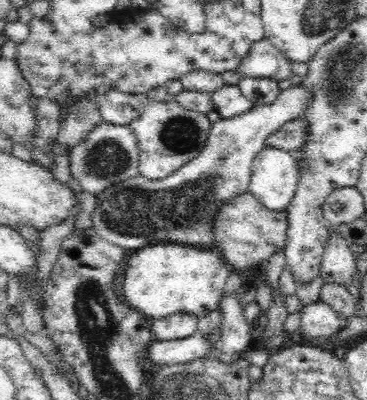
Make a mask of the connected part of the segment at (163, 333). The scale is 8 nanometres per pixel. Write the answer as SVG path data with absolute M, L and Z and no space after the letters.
M178 313L165 318L153 318L150 320L150 331L153 331L155 340L168 341L188 338L196 333L199 318L196 314Z

